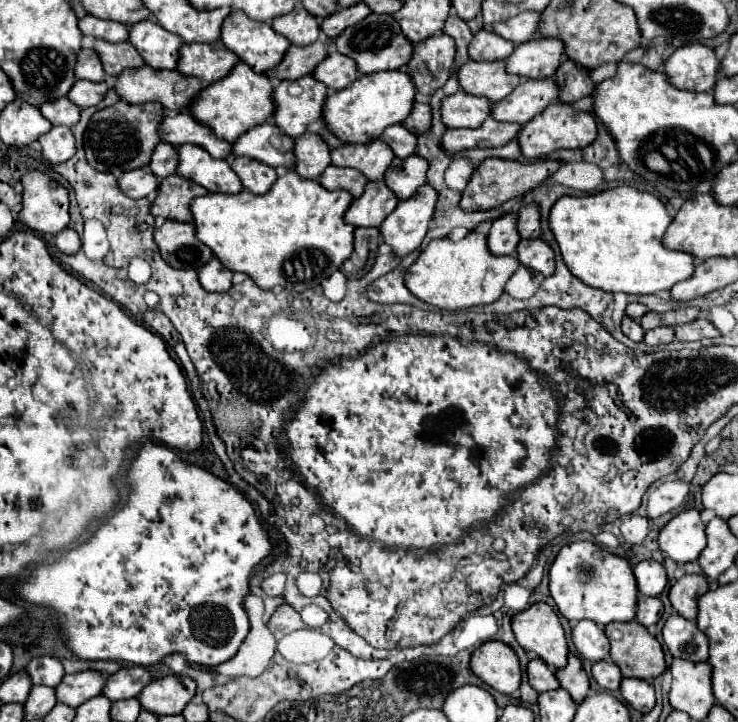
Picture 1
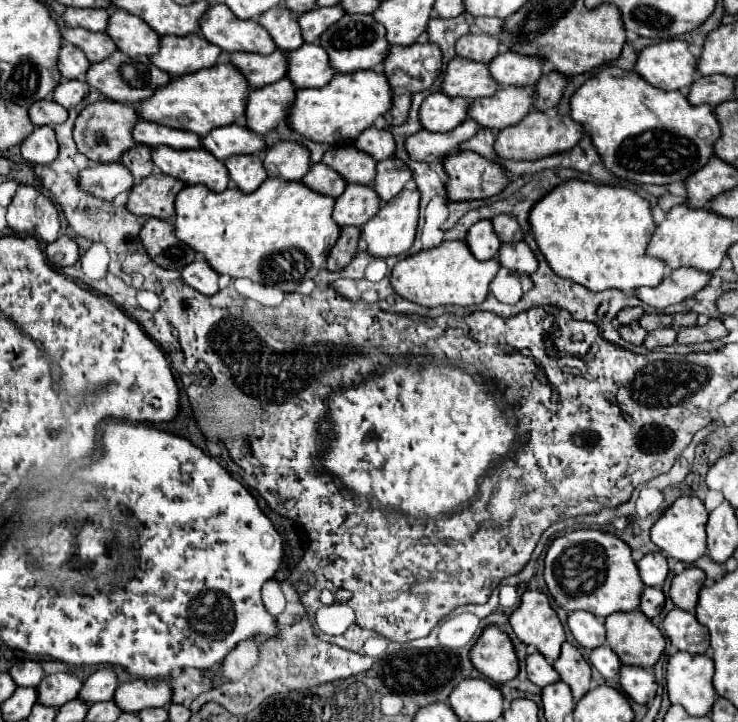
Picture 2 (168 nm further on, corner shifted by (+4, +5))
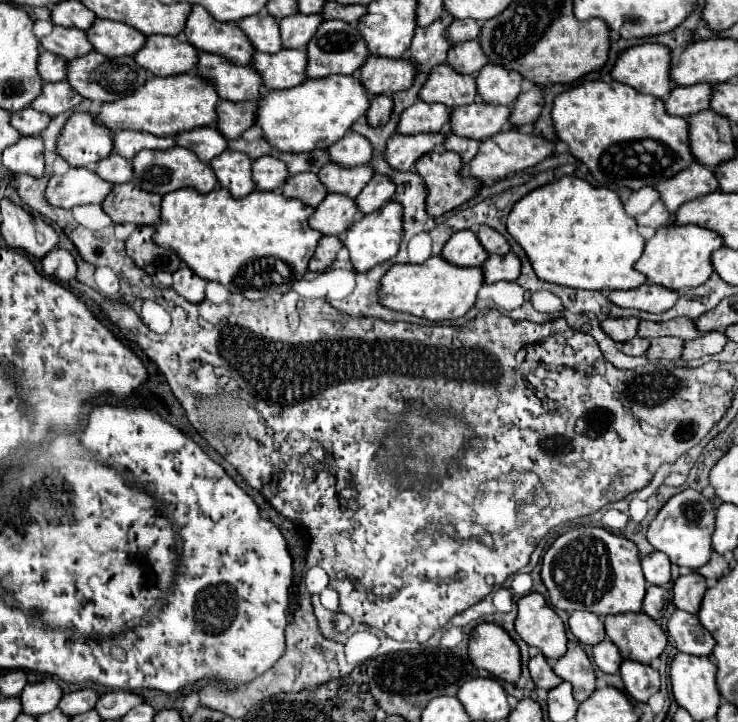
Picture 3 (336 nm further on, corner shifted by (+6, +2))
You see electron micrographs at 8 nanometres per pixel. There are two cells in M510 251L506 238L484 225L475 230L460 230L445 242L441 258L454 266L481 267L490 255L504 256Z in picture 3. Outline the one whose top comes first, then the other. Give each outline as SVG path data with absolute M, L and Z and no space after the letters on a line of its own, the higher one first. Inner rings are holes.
M478 225L474 230L474 234L477 236L481 247L485 248L485 251L490 255L504 256L510 251L506 238L489 226Z
M460 230L445 242L440 256L454 266L481 267L490 254L478 243L474 230Z

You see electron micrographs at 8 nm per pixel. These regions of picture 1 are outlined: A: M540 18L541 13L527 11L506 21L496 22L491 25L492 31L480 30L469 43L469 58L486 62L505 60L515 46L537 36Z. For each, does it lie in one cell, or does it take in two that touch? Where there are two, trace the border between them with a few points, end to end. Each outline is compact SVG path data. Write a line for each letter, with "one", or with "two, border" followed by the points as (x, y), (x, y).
A: two, border (492, 31), (504, 37), (515, 45)

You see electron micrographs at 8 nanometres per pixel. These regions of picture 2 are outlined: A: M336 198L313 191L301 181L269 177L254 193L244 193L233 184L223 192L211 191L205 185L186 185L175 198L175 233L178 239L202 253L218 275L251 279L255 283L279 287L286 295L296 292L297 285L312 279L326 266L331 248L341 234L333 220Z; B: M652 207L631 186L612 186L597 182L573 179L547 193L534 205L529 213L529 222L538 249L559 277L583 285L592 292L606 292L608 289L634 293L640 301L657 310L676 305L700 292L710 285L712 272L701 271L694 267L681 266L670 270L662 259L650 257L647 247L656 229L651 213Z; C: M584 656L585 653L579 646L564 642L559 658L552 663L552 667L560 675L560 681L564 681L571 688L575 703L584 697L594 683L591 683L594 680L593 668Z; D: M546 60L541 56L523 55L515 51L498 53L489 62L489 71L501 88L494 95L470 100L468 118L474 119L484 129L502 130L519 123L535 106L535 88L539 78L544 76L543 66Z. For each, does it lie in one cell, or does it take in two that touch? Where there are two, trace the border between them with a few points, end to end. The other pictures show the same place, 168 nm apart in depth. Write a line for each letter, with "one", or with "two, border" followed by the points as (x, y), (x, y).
A: one
B: two, border (669, 269), (654, 286), (642, 286), (632, 292)
C: one
D: two, border (501, 87), (509, 84), (533, 87)

